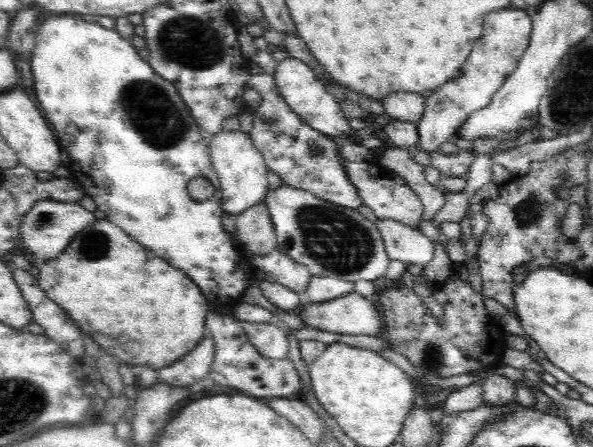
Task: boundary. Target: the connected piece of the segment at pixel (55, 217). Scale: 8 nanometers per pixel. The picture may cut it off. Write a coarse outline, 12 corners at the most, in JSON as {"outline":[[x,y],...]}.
{"outline":[[40,200],[24,214],[18,247],[41,262],[95,222],[77,201]]}

